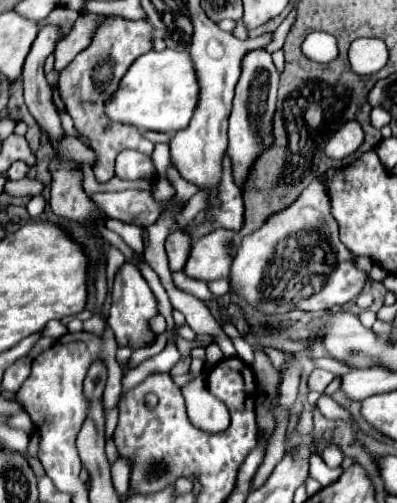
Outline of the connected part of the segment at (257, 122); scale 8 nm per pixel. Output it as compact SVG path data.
M250 50L244 54L242 76L236 84L236 96L234 96L234 106L230 114L230 126L228 126L228 142L230 142L228 146L230 146L234 182L238 186L242 186L254 158L272 144L270 124L276 108L278 82L280 82L280 72L276 70L272 56L266 50Z

